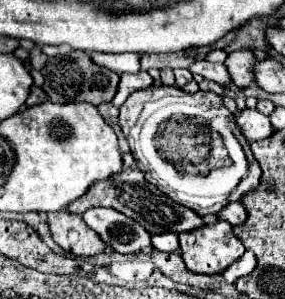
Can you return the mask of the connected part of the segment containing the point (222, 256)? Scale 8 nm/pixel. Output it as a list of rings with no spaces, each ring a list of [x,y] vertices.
[[[223,219],[189,233],[181,233],[179,243],[181,257],[193,273],[221,273],[245,253],[245,247],[233,235],[231,225]]]

